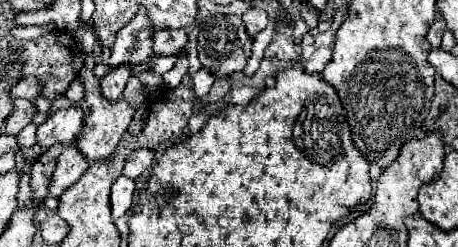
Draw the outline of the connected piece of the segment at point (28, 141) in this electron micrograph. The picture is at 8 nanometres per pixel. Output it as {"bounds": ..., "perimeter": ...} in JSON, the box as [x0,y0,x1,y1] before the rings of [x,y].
{"bounds":[16,126,37,147],"perimeter":[[[26,126],[22,131],[16,135],[18,143],[24,147],[31,147],[36,144],[37,126]]]}

